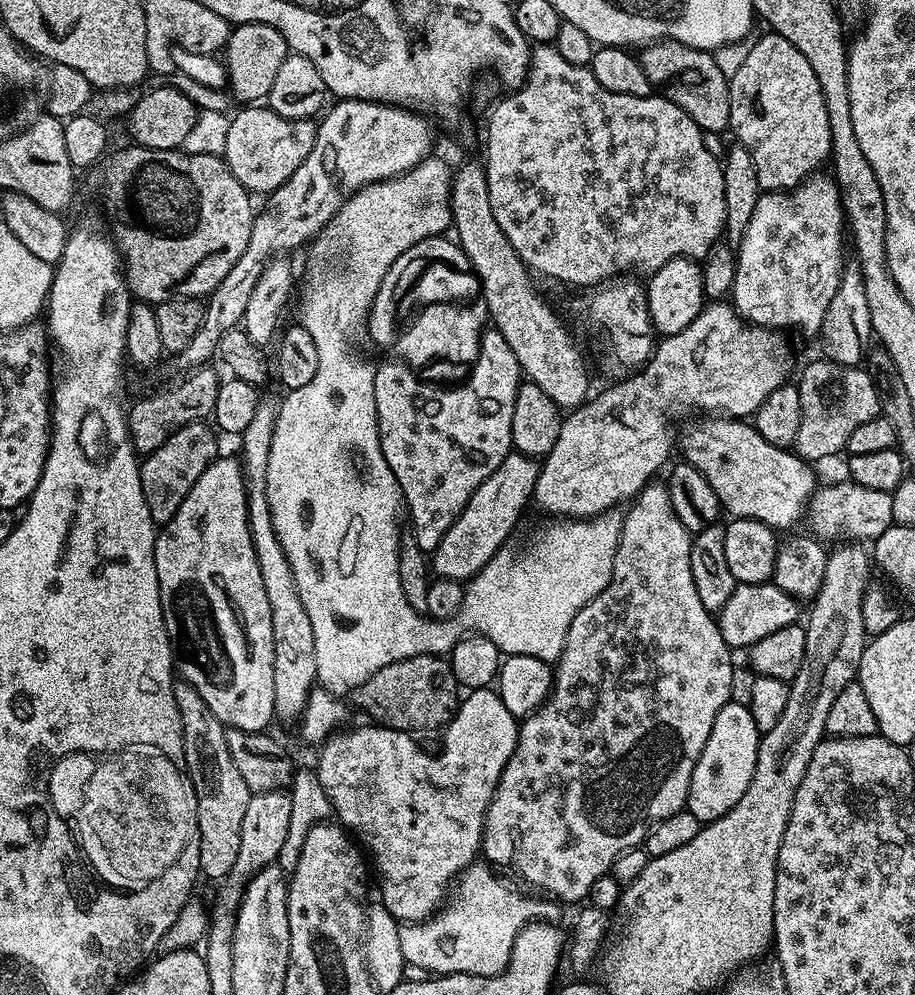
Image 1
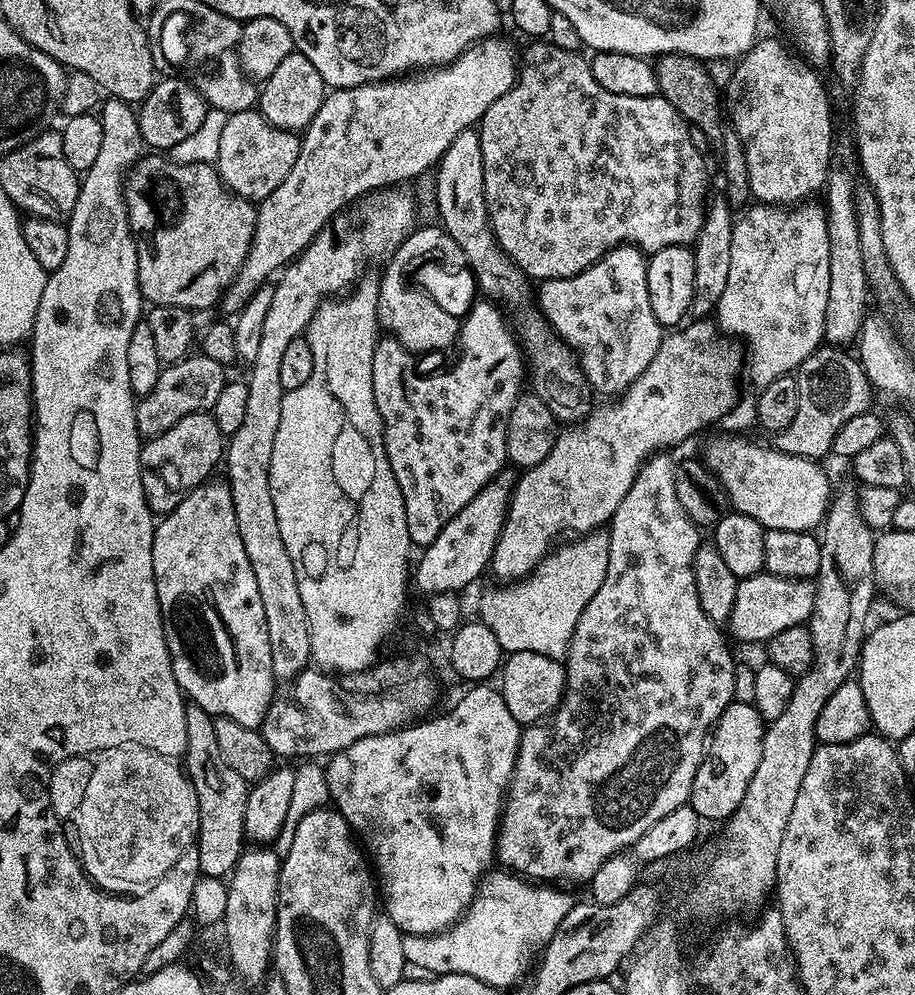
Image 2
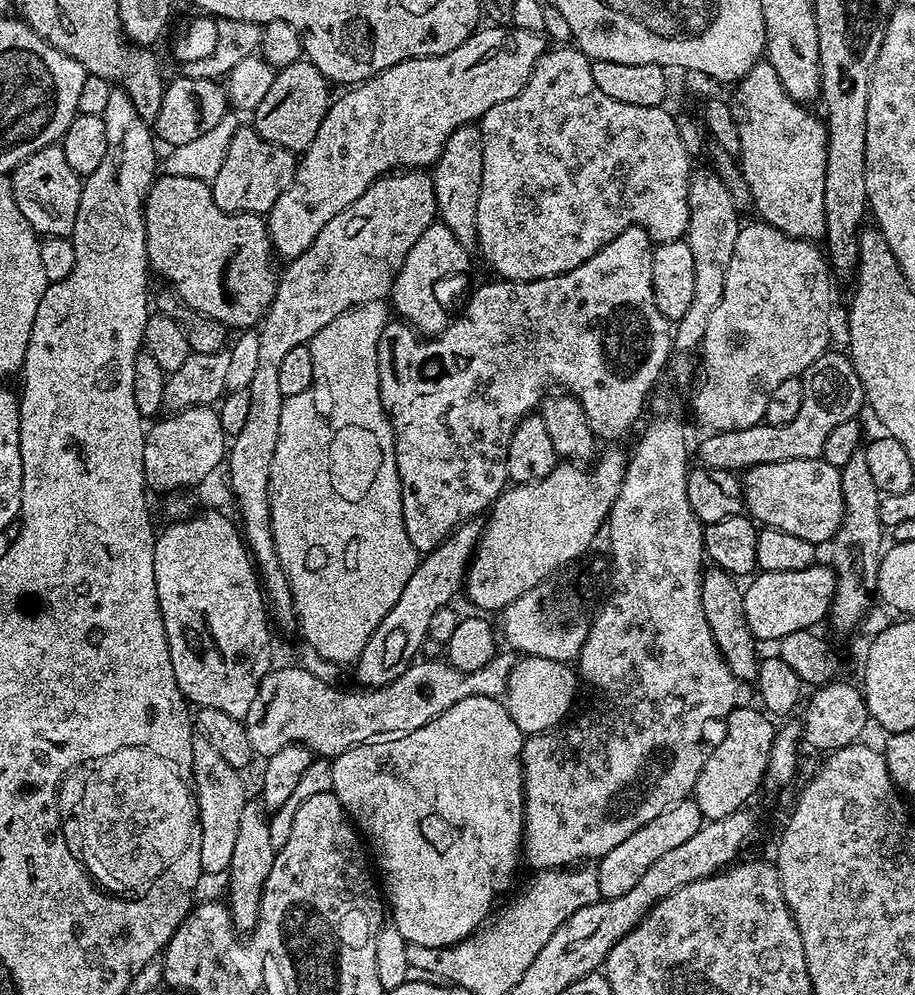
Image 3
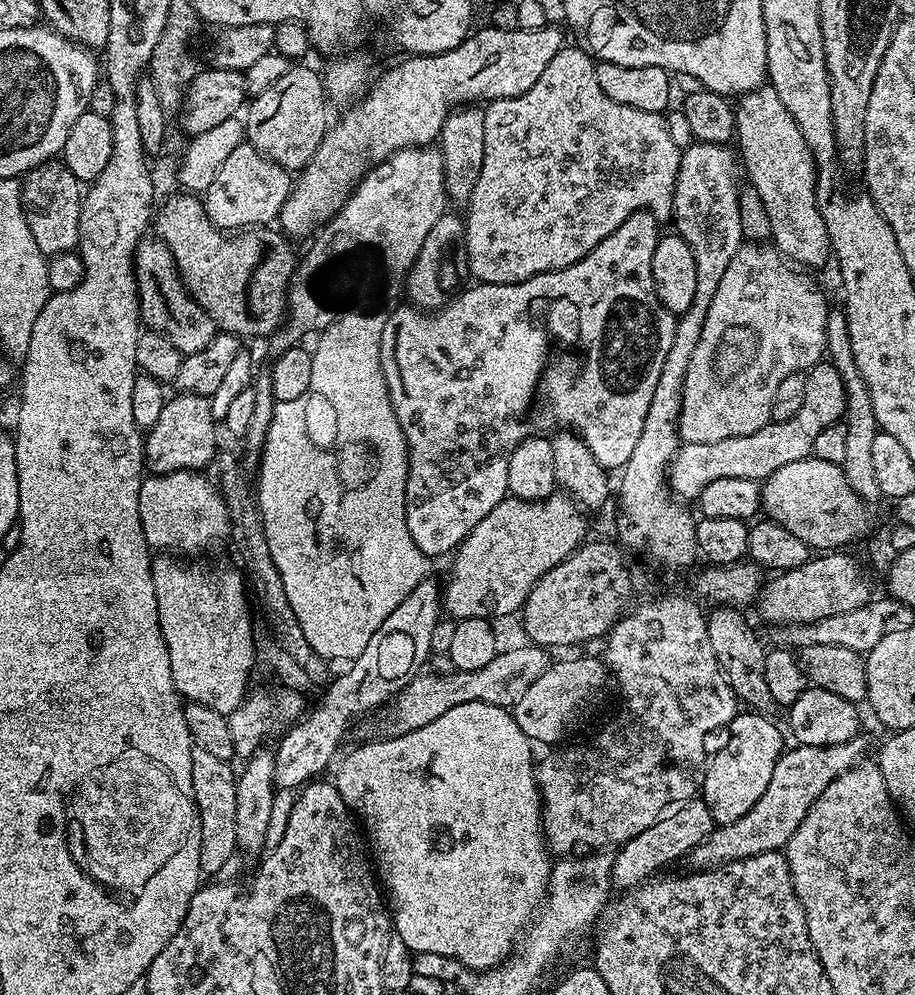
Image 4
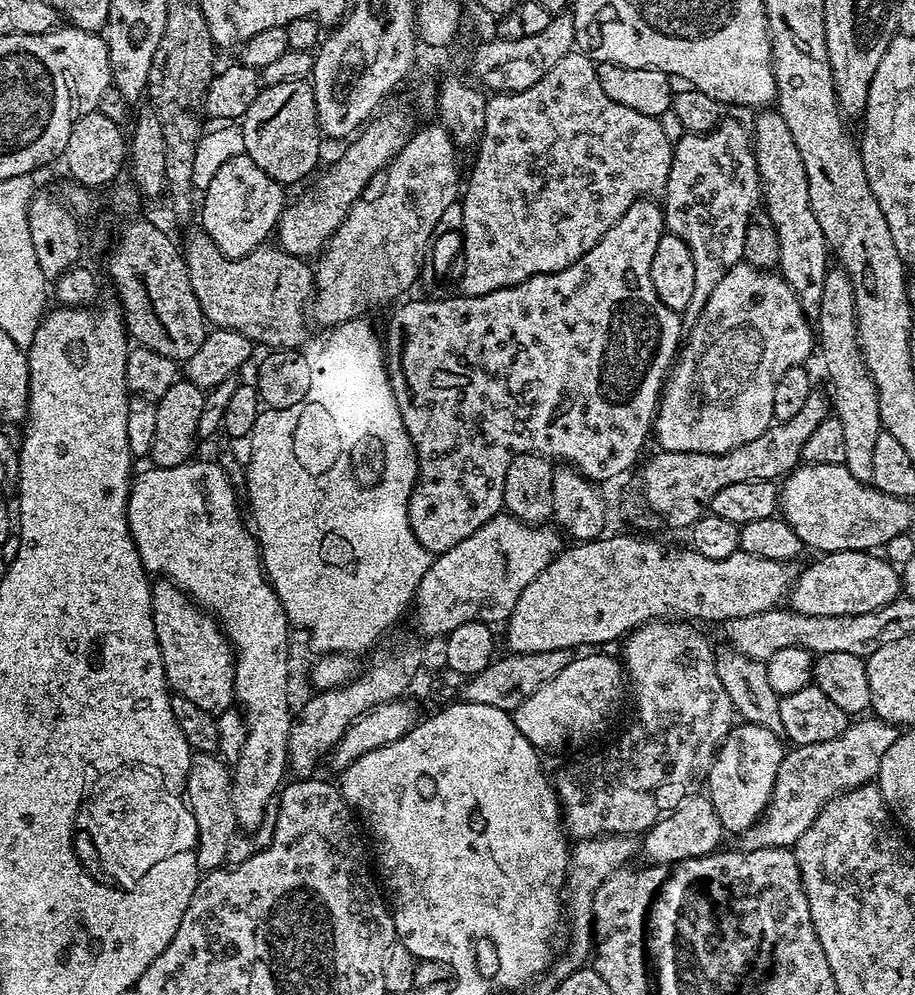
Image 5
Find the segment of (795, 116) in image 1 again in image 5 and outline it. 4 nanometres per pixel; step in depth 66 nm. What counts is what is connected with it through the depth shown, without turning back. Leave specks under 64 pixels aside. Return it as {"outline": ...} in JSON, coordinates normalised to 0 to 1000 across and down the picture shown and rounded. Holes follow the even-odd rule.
{"outline":[[[835,111],[831,115],[826,126],[821,126],[820,129],[822,153],[826,156],[831,176],[833,209],[842,215],[846,231],[850,231],[850,273],[861,284],[863,291],[868,291],[880,318],[891,320],[898,304],[898,287],[907,268],[907,250],[898,235],[898,227],[894,227],[894,219],[890,219],[890,211],[885,211],[881,167],[877,167],[877,155],[872,155],[863,127],[859,127],[851,112]]]}

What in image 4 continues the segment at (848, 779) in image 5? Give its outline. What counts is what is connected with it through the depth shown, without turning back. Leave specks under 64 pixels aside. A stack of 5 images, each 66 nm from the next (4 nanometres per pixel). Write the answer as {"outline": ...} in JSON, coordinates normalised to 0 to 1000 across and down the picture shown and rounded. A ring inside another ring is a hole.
{"outline":[[[937,738],[929,746],[920,746],[916,750],[870,748],[862,756],[860,753],[850,762],[846,778],[842,778],[842,790],[837,790],[833,802],[828,802],[828,806],[824,806],[824,810],[820,810],[820,814],[815,814],[807,826],[779,831],[778,837],[752,857],[751,867],[756,867],[757,873],[768,874],[807,866],[811,862],[824,862],[824,858],[854,855],[860,850],[877,822],[881,822],[894,798],[898,798],[898,794],[903,794],[911,782],[941,767],[945,763],[944,755],[948,752],[943,739]]]}

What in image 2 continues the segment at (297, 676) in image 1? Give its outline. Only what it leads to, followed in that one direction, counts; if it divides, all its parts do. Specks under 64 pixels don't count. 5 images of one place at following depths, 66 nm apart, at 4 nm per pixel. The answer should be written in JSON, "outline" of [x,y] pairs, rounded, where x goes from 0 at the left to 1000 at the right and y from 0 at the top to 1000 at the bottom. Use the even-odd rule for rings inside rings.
{"outline":[[[430,187],[427,189],[417,189],[413,193],[408,193],[384,206],[379,211],[370,213],[362,223],[351,233],[348,234],[338,244],[333,253],[329,253],[314,269],[305,274],[306,282],[299,285],[299,299],[295,306],[295,313],[291,316],[291,324],[286,326],[286,341],[282,348],[282,360],[273,364],[275,375],[269,379],[272,401],[269,403],[269,420],[264,423],[264,428],[252,438],[247,446],[247,470],[249,466],[249,479],[247,485],[254,493],[254,504],[256,505],[256,515],[260,521],[260,535],[264,537],[264,549],[269,549],[269,561],[273,561],[273,570],[278,573],[278,581],[282,584],[282,597],[286,600],[286,609],[291,613],[291,637],[295,637],[295,661],[297,662],[297,678],[306,685],[318,685],[323,682],[327,675],[338,670],[341,663],[341,638],[339,637],[339,625],[334,621],[334,609],[330,609],[330,597],[326,597],[326,577],[321,577],[321,565],[317,557],[313,557],[313,545],[308,545],[308,533],[304,533],[304,517],[299,517],[299,501],[295,501],[295,456],[299,456],[299,440],[304,437],[304,424],[308,421],[308,400],[311,393],[308,388],[308,360],[313,352],[317,349],[317,344],[329,341],[336,335],[339,324],[343,320],[345,313],[349,312],[355,304],[379,294],[403,272],[402,264],[419,266],[428,260],[428,257],[439,247],[439,243],[446,240],[457,228],[455,222],[455,201],[446,194],[447,190],[442,187]]]}

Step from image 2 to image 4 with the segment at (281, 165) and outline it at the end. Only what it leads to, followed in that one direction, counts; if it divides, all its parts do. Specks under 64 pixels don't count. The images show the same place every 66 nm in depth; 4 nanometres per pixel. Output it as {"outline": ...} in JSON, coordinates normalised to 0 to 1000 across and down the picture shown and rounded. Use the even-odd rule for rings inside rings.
{"outline":[[[264,144],[238,167],[234,183],[221,195],[223,210],[242,231],[270,231],[293,227],[305,218],[313,199],[319,193],[320,174],[286,156],[277,145]]]}

